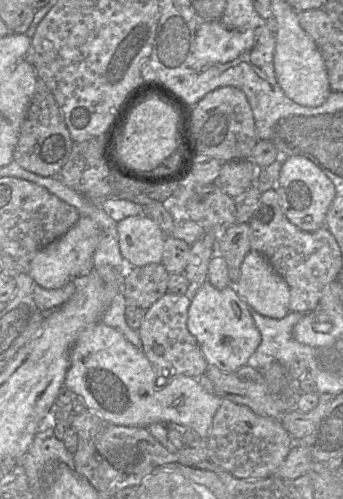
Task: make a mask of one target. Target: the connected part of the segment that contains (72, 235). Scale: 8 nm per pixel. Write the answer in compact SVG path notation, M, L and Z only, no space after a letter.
M80 217L63 236L40 250L29 261L29 275L45 289L58 289L92 270L92 259L99 242L99 229L88 218Z

